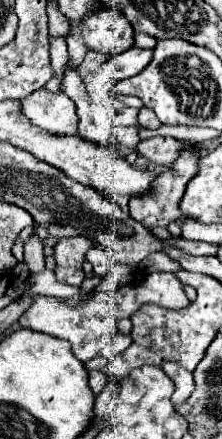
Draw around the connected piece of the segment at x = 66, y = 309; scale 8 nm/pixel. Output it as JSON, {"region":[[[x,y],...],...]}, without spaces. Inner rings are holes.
{"region":[[[152,272],[152,274],[138,274],[140,278],[122,284],[114,292],[92,292],[80,304],[68,304],[64,298],[56,296],[38,296],[34,304],[22,314],[18,320],[20,326],[32,328],[36,332],[44,332],[56,338],[64,338],[72,344],[72,352],[80,362],[88,362],[96,358],[102,346],[116,334],[118,322],[122,318],[130,318],[136,310],[144,304],[156,304],[162,308],[186,308],[190,300],[182,290],[182,282],[170,272]]]}

